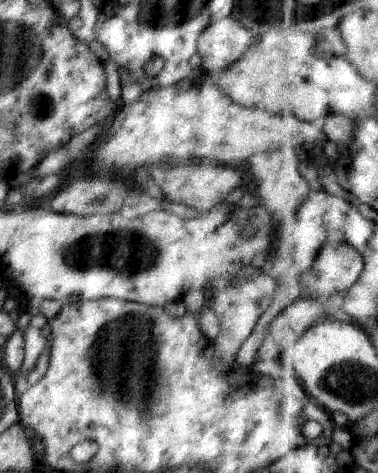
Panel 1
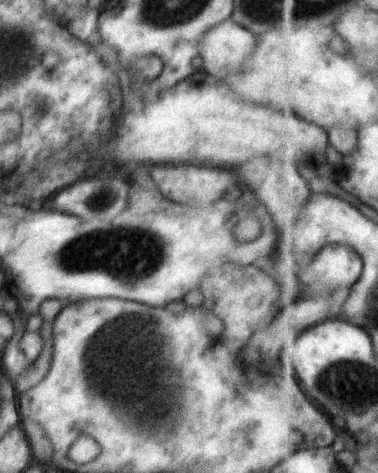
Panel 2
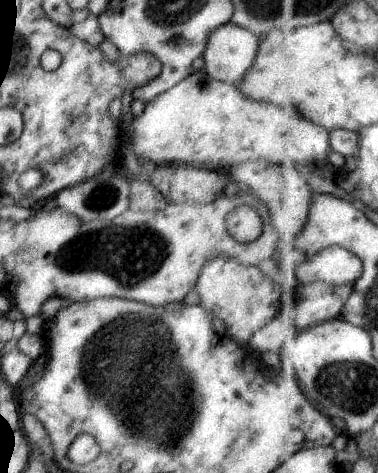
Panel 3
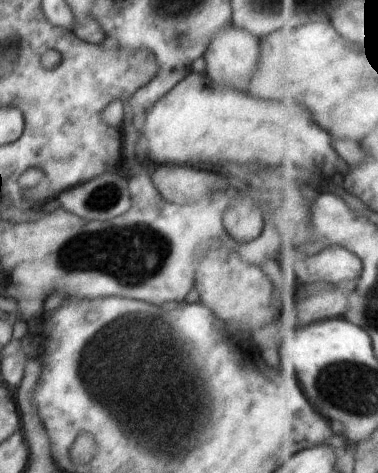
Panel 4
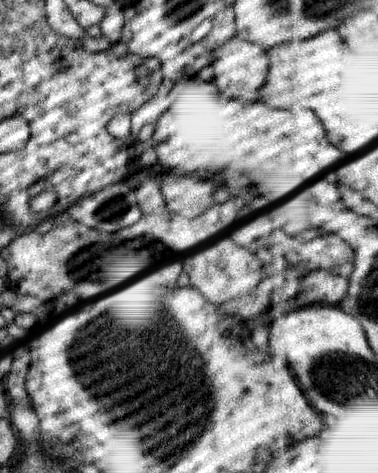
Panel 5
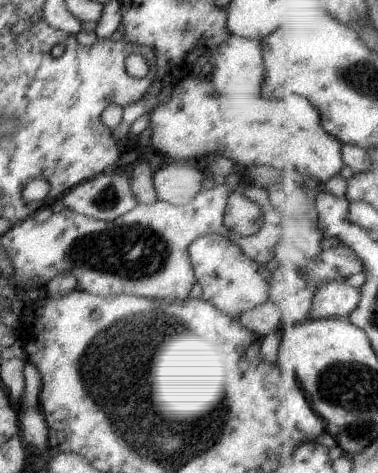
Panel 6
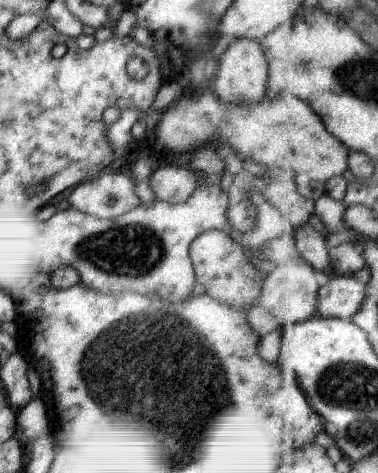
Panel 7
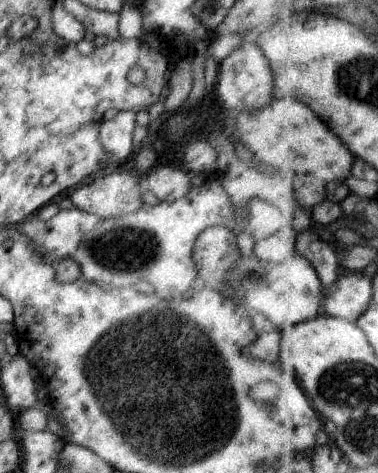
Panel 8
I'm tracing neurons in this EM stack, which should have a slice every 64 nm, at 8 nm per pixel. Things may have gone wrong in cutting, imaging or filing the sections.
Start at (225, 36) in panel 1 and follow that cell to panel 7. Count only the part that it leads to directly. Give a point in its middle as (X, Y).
(240, 78)

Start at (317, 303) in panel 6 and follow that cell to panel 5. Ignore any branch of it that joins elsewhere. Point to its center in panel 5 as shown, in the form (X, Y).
(320, 288)

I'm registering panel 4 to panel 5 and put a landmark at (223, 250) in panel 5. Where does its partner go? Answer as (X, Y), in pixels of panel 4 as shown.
(234, 266)

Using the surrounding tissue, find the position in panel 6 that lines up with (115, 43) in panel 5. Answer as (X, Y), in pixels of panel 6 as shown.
(109, 34)

